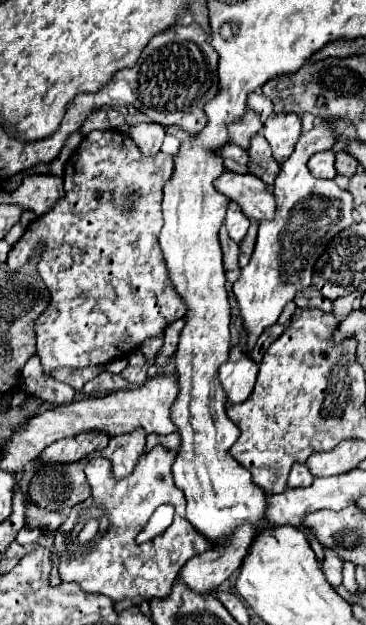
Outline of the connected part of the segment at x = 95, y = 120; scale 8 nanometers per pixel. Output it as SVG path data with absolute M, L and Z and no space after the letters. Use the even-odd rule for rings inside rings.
M96 111L96 115L90 115L88 123L84 123L82 135L86 135L88 131L94 131L94 129L104 129L104 127L110 127L108 119L106 119L106 111Z

